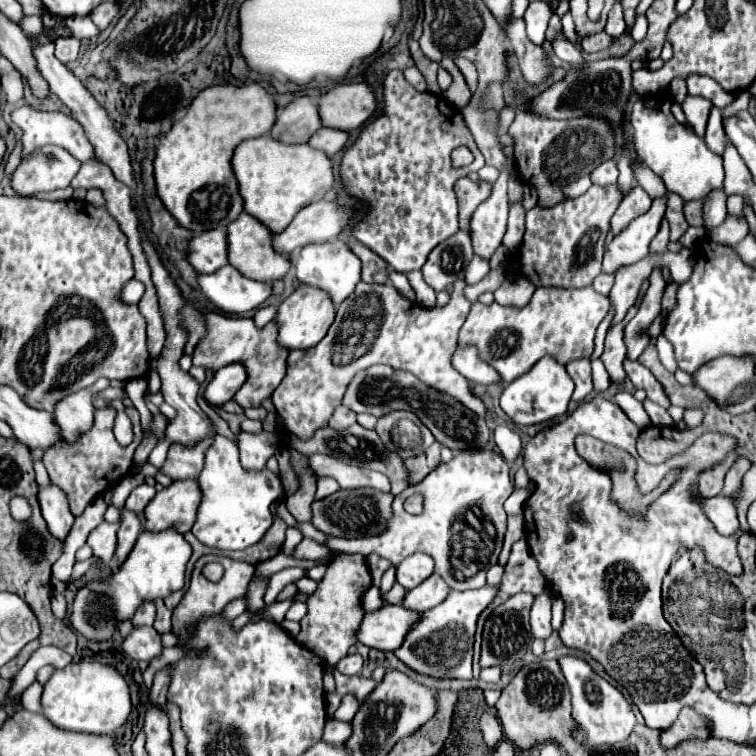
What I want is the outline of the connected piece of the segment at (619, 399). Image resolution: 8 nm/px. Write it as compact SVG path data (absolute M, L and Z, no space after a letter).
M619 392L619 394L615 396L615 402L617 402L617 404L621 406L621 410L629 416L629 420L633 420L641 430L653 426L653 422L651 422L651 418L647 416L643 404L641 404L639 400L635 400L635 396L631 396L631 394L627 394L627 392Z

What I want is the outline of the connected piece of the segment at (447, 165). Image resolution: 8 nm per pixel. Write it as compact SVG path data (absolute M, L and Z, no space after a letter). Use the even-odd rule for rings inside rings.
M391 70L385 78L381 114L363 128L341 162L341 176L349 192L369 204L363 218L357 220L353 236L375 250L393 270L419 270L437 244L457 234L453 184L483 166L485 158L463 114L443 96L415 90L401 70ZM457 146L471 148L475 160L469 166L455 168L451 164L451 152Z

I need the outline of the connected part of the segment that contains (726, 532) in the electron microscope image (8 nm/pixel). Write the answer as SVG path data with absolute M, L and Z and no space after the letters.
M715 496L715 498L697 498L701 502L701 506L705 508L703 512L709 516L709 520L715 524L715 528L723 534L723 536L733 536L739 528L739 520L737 520L737 512L733 502L729 502L725 496Z

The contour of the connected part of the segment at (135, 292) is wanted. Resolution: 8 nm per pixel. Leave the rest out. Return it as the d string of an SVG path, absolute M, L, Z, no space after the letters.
M133 278L133 280L127 282L125 290L121 292L121 298L123 298L125 302L129 302L129 304L137 304L137 302L143 298L143 294L145 294L145 284Z

